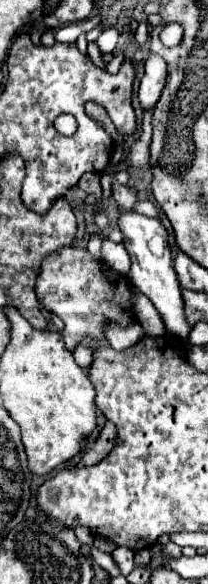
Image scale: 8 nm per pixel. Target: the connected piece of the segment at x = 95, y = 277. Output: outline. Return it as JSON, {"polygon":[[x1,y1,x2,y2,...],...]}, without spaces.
{"polygon":[[62,247,58,253,46,257,36,281,36,295,48,311,56,313,64,321,66,327,62,337,70,351,86,337,102,339,102,325,106,321,116,321,120,325,134,321,128,279,106,267,102,261,92,259,86,249]]}

